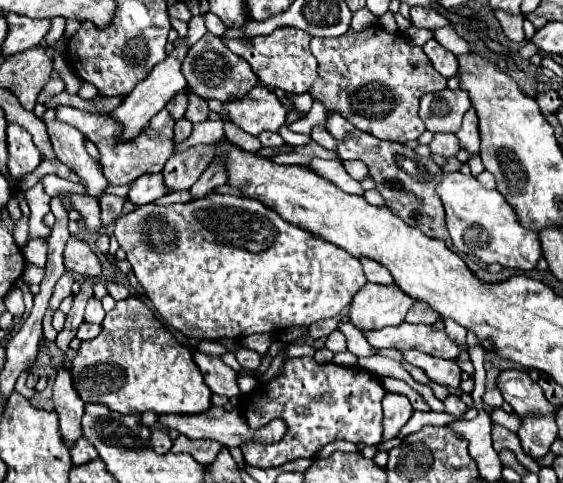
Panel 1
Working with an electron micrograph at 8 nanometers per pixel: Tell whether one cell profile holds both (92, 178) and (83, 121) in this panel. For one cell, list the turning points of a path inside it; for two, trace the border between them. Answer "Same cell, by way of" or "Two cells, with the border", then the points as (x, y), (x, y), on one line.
Two cells, with the border (56, 108), (57, 118), (61, 119), (61, 122), (66, 122), (77, 128), (85, 139)

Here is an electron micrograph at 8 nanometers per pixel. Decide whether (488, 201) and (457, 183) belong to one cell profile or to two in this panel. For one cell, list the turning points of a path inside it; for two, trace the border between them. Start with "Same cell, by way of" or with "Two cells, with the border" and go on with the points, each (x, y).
Same cell, by way of (470, 197)

